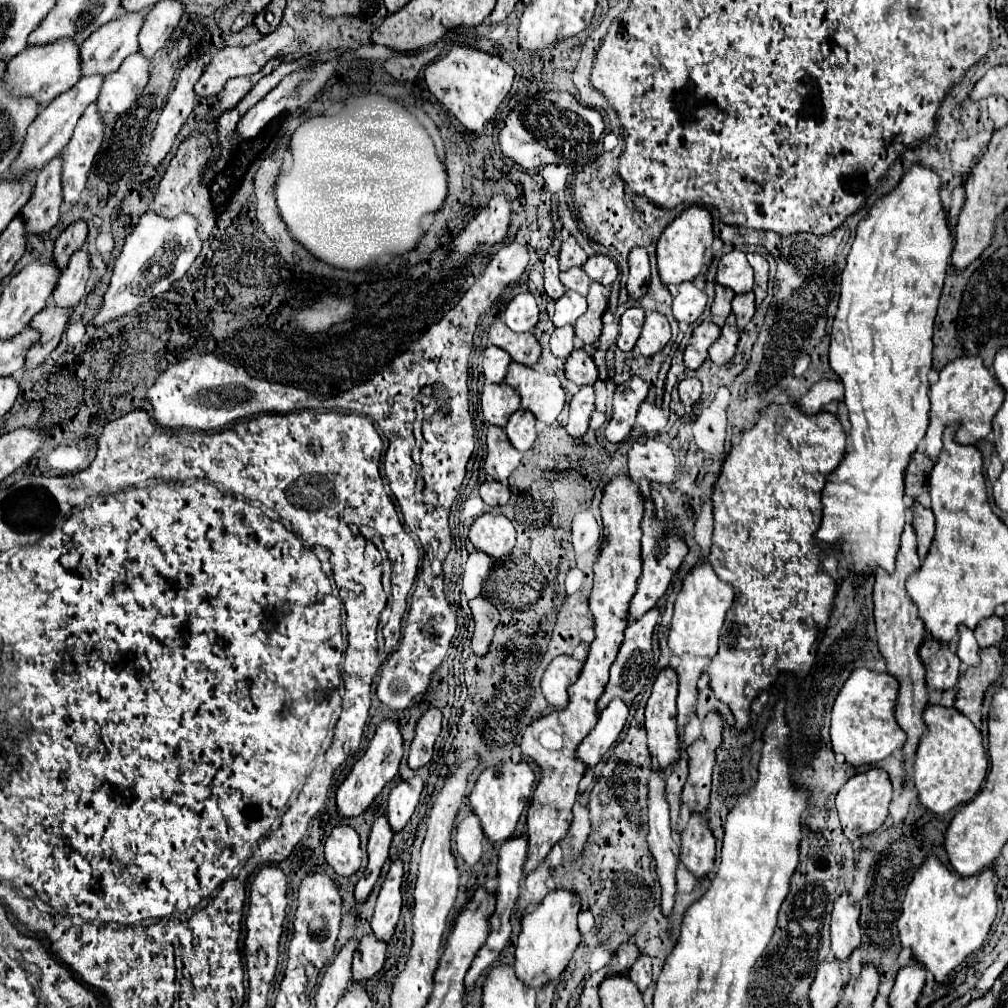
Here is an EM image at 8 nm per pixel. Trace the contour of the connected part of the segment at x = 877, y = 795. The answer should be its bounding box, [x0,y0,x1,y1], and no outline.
[835,769,891,841]

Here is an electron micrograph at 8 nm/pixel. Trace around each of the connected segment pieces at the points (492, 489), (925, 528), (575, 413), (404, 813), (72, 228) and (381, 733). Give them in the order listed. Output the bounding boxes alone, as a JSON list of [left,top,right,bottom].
[[479,479,511,507],[911,501,935,559],[567,387,595,437],[387,775,423,831],[53,221,87,271],[335,719,403,819]]

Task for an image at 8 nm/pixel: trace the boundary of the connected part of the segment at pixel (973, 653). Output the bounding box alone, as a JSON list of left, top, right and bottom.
[957,627,979,667]

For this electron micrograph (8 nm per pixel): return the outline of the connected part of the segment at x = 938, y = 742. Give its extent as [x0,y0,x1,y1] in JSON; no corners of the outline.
[913,705,989,815]

